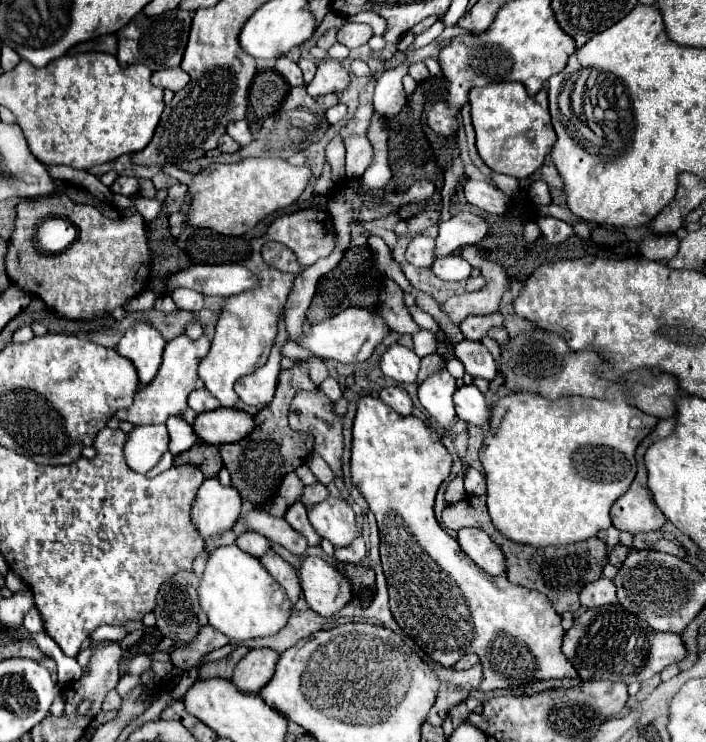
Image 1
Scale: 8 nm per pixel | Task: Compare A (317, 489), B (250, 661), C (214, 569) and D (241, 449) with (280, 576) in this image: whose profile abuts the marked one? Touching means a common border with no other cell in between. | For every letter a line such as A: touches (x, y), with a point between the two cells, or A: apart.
A: apart
B: apart
C: touches (275, 581)
D: apart

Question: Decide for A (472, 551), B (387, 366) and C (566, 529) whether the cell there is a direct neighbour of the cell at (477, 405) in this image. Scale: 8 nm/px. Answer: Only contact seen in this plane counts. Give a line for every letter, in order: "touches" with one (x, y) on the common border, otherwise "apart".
A: apart
B: apart
C: touches (489, 416)

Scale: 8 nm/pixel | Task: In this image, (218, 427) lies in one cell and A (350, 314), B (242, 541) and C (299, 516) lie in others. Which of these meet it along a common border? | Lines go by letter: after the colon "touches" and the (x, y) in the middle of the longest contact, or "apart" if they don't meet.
A: apart
B: apart
C: apart

